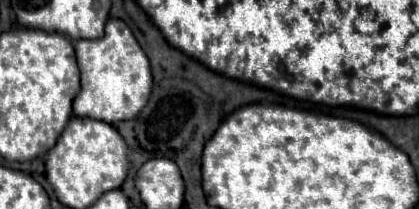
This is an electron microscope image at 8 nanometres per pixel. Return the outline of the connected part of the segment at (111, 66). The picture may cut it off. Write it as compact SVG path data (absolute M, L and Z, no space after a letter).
M120 19L106 23L106 33L100 39L80 39L76 45L76 59L82 75L82 89L72 103L73 115L92 117L110 125L134 119L148 103L152 91L150 61L128 25Z

